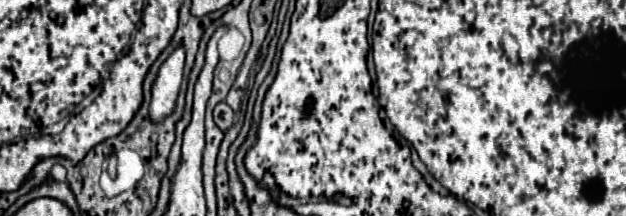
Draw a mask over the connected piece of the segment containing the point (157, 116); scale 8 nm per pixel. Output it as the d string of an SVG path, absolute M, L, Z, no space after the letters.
M176 48L158 70L158 76L152 84L152 100L150 100L152 122L160 122L164 116L168 116L176 104L182 82L184 52L186 52L184 48Z

